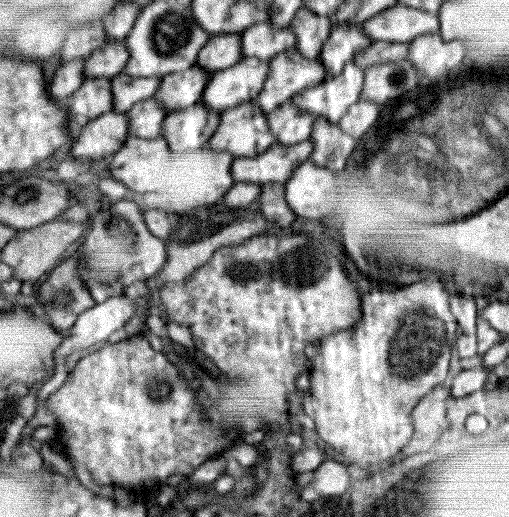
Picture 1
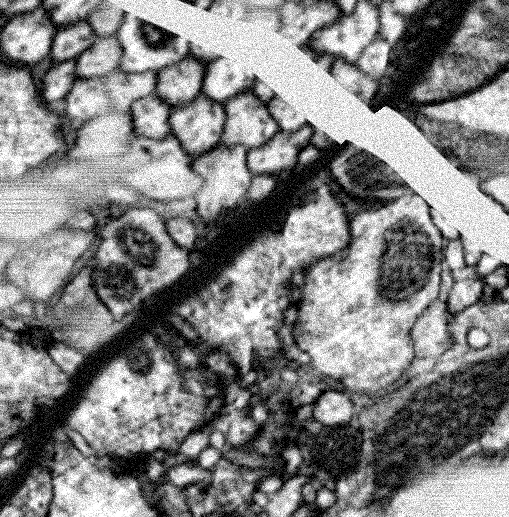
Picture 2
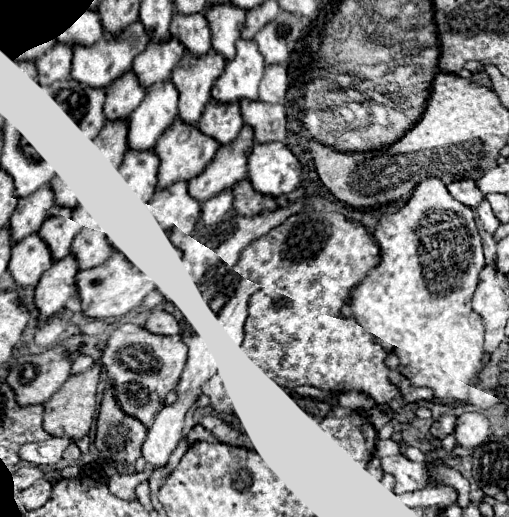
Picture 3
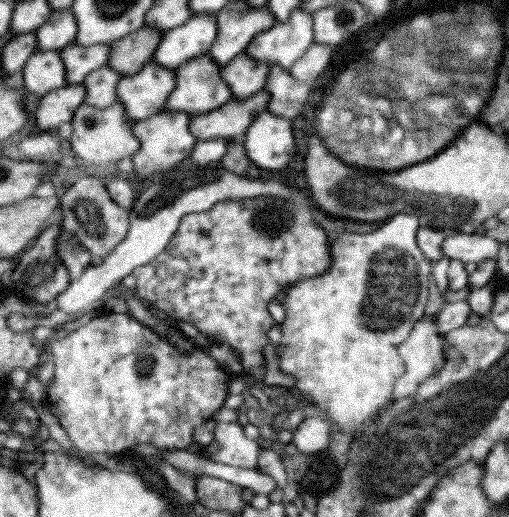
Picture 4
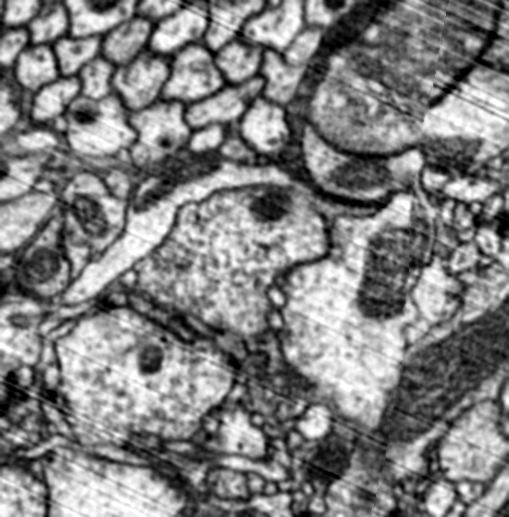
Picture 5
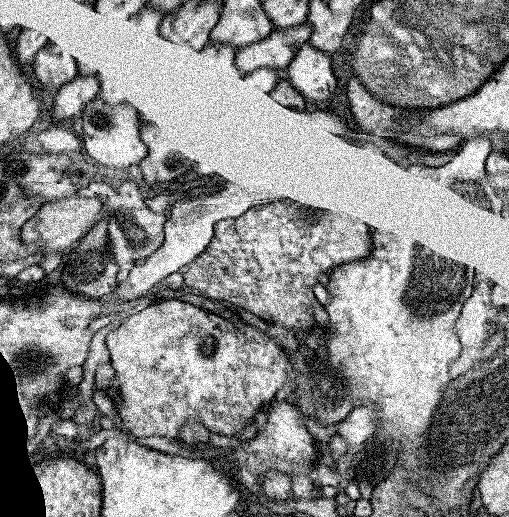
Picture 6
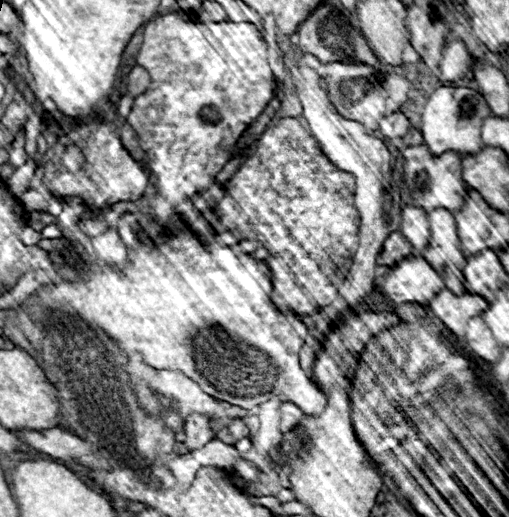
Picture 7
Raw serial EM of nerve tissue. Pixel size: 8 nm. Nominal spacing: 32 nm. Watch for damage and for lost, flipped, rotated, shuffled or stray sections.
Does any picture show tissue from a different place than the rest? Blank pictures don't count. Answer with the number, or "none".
none

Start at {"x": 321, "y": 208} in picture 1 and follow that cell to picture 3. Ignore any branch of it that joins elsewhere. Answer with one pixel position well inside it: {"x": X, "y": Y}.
{"x": 275, "y": 171}

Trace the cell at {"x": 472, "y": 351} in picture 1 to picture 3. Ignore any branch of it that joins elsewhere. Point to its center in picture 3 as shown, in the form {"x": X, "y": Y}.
{"x": 487, "y": 213}

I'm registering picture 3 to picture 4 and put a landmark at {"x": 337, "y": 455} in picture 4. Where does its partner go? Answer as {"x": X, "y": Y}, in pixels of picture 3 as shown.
{"x": 501, "y": 440}

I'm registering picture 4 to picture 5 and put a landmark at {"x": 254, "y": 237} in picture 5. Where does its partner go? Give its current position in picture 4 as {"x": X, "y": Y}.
{"x": 255, "y": 249}

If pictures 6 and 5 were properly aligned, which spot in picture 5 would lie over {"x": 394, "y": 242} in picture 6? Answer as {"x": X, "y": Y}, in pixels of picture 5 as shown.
{"x": 350, "y": 241}

